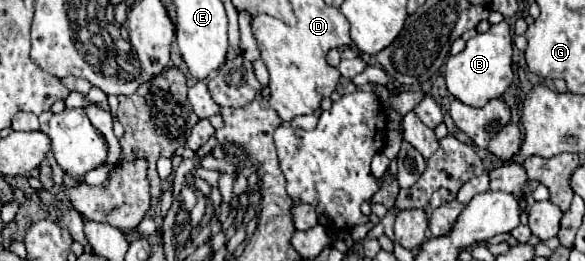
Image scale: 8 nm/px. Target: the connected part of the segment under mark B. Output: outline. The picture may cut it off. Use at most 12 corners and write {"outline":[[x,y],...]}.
{"outline":[[507,21],[477,33],[445,67],[449,93],[483,107],[513,81]]}

